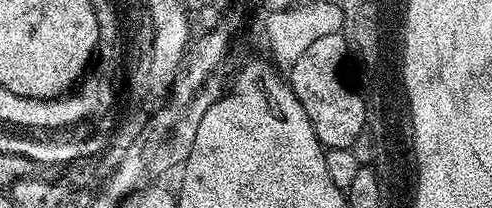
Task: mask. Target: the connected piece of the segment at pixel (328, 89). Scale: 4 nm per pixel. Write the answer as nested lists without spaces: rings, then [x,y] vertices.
[[[334,32],[325,34],[325,38],[317,38],[297,62],[289,69],[289,83],[293,94],[297,94],[297,102],[305,106],[305,114],[309,114],[309,122],[313,122],[313,130],[317,134],[324,149],[354,149],[357,138],[364,135],[368,127],[368,105],[364,97],[352,85],[347,85],[343,77],[349,55],[346,38]]]

